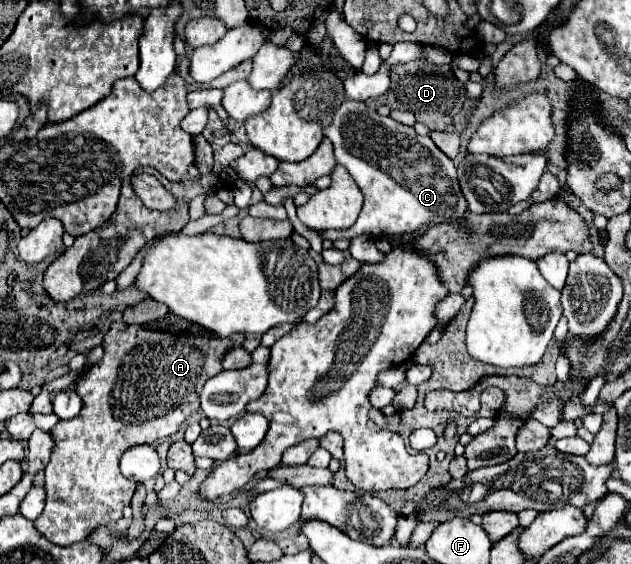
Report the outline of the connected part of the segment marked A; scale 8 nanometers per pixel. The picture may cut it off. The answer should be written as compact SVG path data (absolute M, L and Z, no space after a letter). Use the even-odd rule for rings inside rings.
M117 321L111 325L103 339L105 357L87 369L77 381L77 393L83 399L83 409L75 419L59 421L51 433L55 447L51 461L45 467L45 491L47 501L39 519L35 519L37 531L55 545L71 545L85 541L99 525L115 523L123 517L123 507L129 505L135 493L135 481L129 481L119 471L121 453L129 447L155 443L159 439L175 435L185 419L199 409L199 395L205 381L223 371L221 361L229 349L237 343L237 335L231 337L189 337L163 331L151 331L141 325L127 325Z

